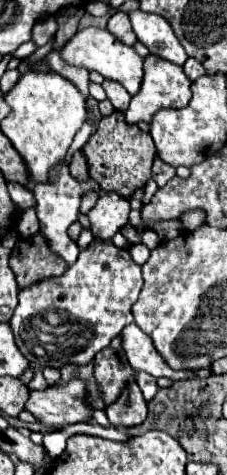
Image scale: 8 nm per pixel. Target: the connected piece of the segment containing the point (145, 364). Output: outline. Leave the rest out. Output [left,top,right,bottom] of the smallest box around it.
[121,323,195,381]

